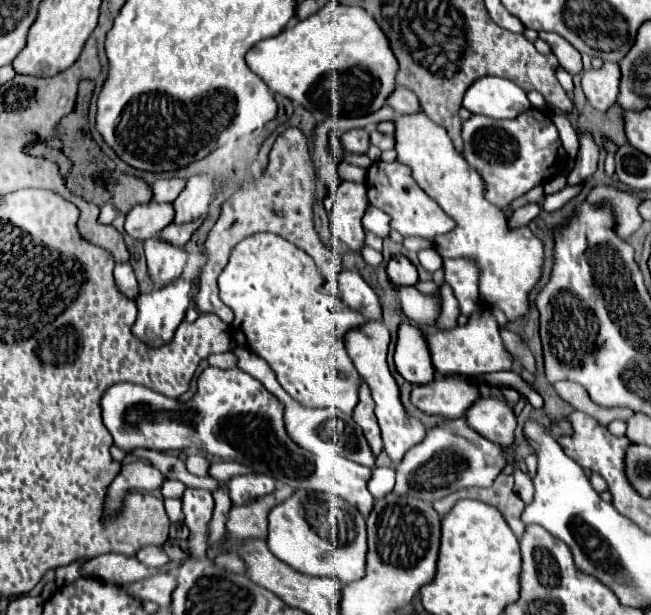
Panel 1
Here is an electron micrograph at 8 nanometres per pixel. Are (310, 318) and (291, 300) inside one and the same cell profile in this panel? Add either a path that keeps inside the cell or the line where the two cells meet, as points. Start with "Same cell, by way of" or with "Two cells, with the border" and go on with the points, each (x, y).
Same cell, by way of (308, 304)

